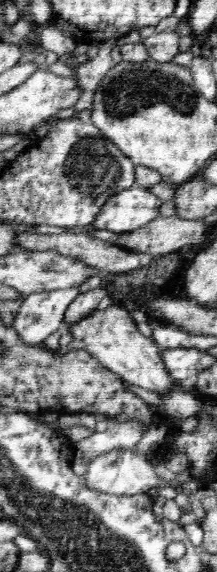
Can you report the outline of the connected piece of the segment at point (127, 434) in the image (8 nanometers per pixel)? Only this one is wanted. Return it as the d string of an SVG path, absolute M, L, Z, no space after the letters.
M110 419L104 432L94 432L90 437L73 443L75 461L87 457L94 459L112 450L133 448L144 435L144 424L138 420L118 423Z

